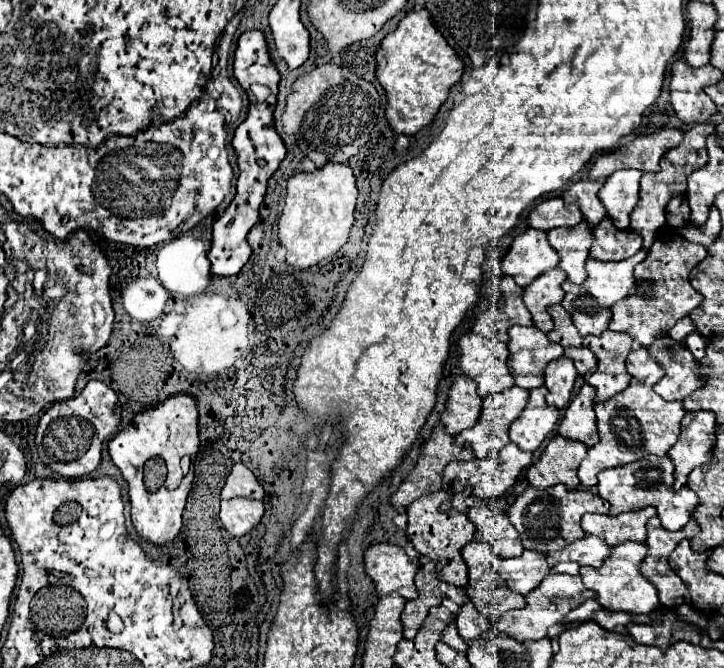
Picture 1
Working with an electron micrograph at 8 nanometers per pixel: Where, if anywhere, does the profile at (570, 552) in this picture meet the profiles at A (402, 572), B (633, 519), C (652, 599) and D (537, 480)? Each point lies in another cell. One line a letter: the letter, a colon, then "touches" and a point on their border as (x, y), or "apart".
A: apart
B: touches (601, 538)
C: touches (603, 561)
D: apart

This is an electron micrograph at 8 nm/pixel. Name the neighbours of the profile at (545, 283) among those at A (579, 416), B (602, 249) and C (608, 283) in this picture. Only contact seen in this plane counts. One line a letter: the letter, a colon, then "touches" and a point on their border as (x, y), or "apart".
A: apart
B: apart
C: touches (563, 290)

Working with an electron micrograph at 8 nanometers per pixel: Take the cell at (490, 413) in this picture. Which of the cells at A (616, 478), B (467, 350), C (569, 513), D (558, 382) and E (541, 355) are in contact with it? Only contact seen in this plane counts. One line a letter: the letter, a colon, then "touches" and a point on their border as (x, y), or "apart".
A: apart
B: touches (499, 391)
C: apart
D: apart
E: touches (522, 387)

